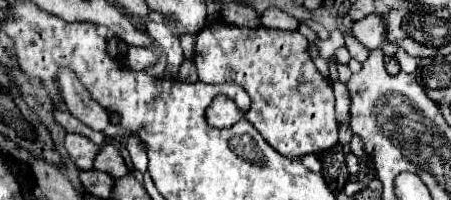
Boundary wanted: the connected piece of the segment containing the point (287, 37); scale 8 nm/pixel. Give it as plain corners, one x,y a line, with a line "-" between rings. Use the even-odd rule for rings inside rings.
214,23
214,27
198,33
194,63
204,83
236,83
244,87
252,99
244,117
284,157
304,157
326,151
338,143
334,91
314,67
308,45
306,37
298,31
246,29

